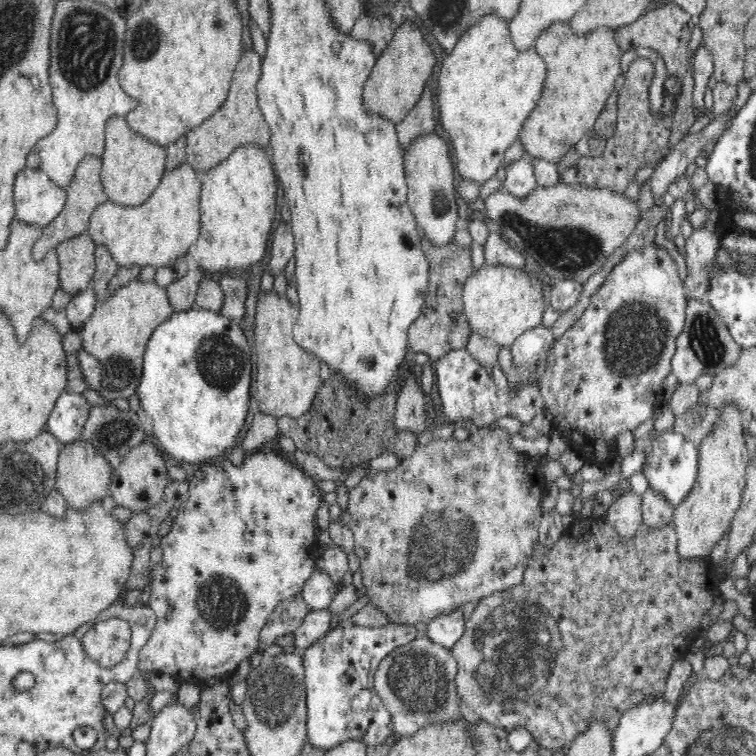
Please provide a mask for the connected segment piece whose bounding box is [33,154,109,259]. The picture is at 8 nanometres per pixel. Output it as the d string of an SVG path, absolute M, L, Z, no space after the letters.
M86 154L80 160L74 172L72 182L65 189L67 195L62 212L50 224L42 228L42 236L34 244L33 256L35 259L44 257L48 251L56 248L65 240L83 234L88 228L90 217L94 210L96 210L96 207L109 200L101 183L101 164L101 159L96 158L93 154Z

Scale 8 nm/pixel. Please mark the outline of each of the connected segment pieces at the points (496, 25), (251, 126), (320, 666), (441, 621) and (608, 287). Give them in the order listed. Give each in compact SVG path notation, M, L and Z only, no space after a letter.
M496 10L484 14L454 44L450 54L443 60L436 98L440 126L450 140L453 156L456 157L455 170L462 179L473 180L481 188L486 180L496 176L498 168L502 166L504 152L516 142L527 115L538 104L546 73L546 63L535 48L518 50L513 45L508 20L501 18Z
M244 50L222 106L186 135L187 162L198 172L199 176L203 176L218 166L220 162L224 162L238 146L244 146L248 142L260 147L269 145L269 128L263 118L256 92L256 84L262 74L261 64L260 55L255 50Z
M349 618L340 621L333 631L326 634L308 646L302 656L307 696L307 741L312 747L324 751L353 739L360 739L366 748L386 743L393 734L393 723L389 710L374 688L375 672L387 654L416 639L418 630L409 623L388 622L383 627L358 626Z
M458 608L450 614L436 616L427 624L427 637L432 641L452 649L458 639L464 634L466 620Z
M648 246L638 250L633 250L624 257L624 259L614 267L607 280L594 293L590 300L590 306L584 310L584 314L575 322L559 339L547 349L543 357L547 358L547 368L542 378L542 398L545 408L553 416L553 428L562 436L568 446L575 449L587 461L596 463L606 463L606 458L610 456L610 448L615 443L615 438L622 430L634 431L641 426L643 422L651 422L658 402L658 392L663 392L662 384L668 375L671 374L671 360L676 348L676 338L684 330L686 317L687 299L682 289L682 280L676 263L670 257L670 254L663 249L655 246Z

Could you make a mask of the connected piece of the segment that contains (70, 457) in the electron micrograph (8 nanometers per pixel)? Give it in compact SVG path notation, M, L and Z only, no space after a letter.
M79 437L74 442L61 446L56 470L56 489L64 497L69 508L82 510L110 493L109 484L113 468L105 459L105 455L94 448L93 442L86 439Z

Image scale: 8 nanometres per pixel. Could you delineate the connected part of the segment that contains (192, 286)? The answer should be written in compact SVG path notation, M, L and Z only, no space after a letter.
M192 263L186 276L167 286L168 299L174 313L194 308L197 290L203 275L204 270Z

